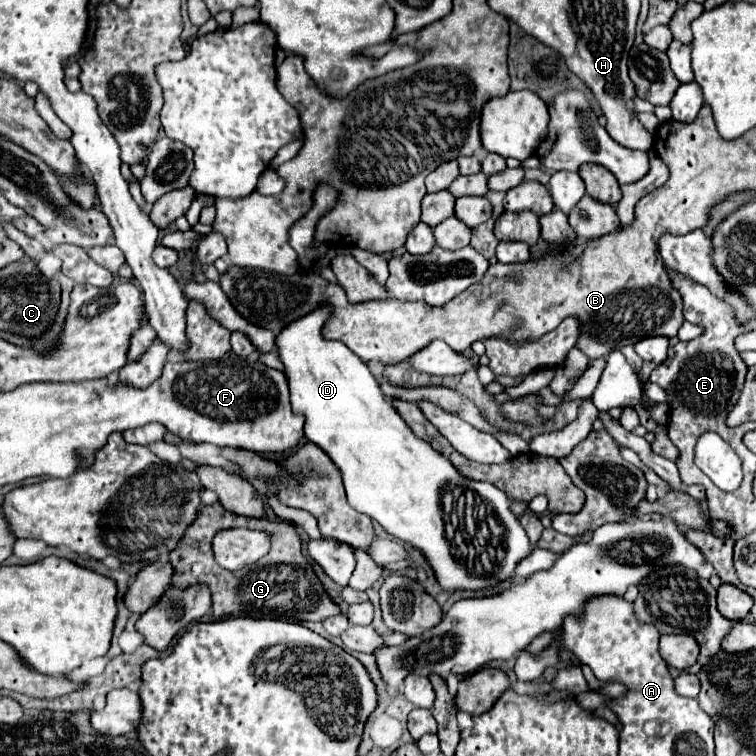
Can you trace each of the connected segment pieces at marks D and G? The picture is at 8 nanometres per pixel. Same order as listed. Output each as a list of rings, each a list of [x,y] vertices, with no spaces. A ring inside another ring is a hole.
[[[321,307],[321,309],[313,311],[311,315],[305,315],[303,319],[299,319],[297,323],[287,325],[277,337],[277,347],[279,347],[279,357],[285,365],[285,375],[289,379],[293,411],[305,415],[305,423],[311,413],[311,425],[317,433],[317,439],[309,439],[309,441],[313,441],[323,451],[327,451],[327,455],[339,467],[339,471],[343,475],[349,505],[355,511],[365,513],[371,519],[375,519],[389,535],[419,549],[423,553],[423,557],[427,559],[429,567],[433,569],[433,575],[443,591],[449,591],[449,593],[451,591],[479,591],[479,589],[491,587],[493,583],[511,579],[515,575],[515,567],[525,557],[531,555],[533,545],[529,543],[529,537],[527,537],[525,529],[521,527],[519,519],[511,513],[509,495],[491,483],[471,481],[471,479],[463,477],[445,455],[441,455],[437,449],[431,447],[431,443],[413,435],[409,425],[401,419],[401,415],[397,415],[391,401],[385,401],[385,395],[379,389],[379,383],[371,375],[367,365],[353,351],[349,351],[343,343],[327,341],[321,337],[321,327],[327,321],[327,317],[329,317],[327,307]],[[449,481],[471,481],[471,491],[475,491],[487,505],[491,505],[491,509],[497,513],[497,519],[507,527],[507,533],[505,533],[507,555],[505,555],[499,571],[491,577],[491,581],[481,579],[481,577],[473,577],[459,561],[453,559],[453,555],[449,555],[449,541],[445,537],[445,527],[443,527],[443,519],[441,519],[441,487],[449,485]]]
[[[203,505],[197,519],[185,531],[179,545],[169,553],[173,565],[171,583],[175,587],[189,587],[195,583],[209,585],[213,593],[213,615],[221,617],[257,617],[257,619],[283,619],[283,621],[325,621],[331,615],[339,613],[339,607],[329,599],[319,579],[313,573],[311,561],[301,551],[301,541],[295,527],[287,521],[271,523],[259,519],[259,529],[273,531],[273,545],[267,557],[259,559],[243,571],[225,571],[219,567],[211,555],[213,529],[221,529],[223,507],[221,505]]]

